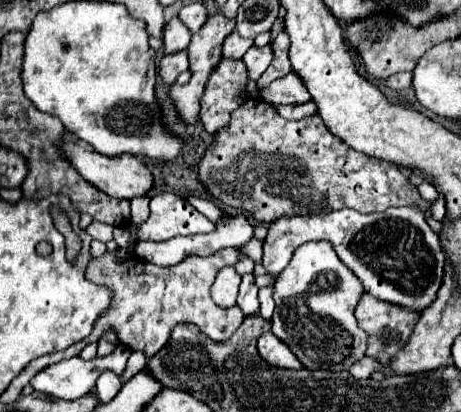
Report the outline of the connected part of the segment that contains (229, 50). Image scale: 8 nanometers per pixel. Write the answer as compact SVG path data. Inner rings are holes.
M233 31L223 43L223 55L225 57L243 57L251 45L253 45L251 39L241 39L239 33Z

